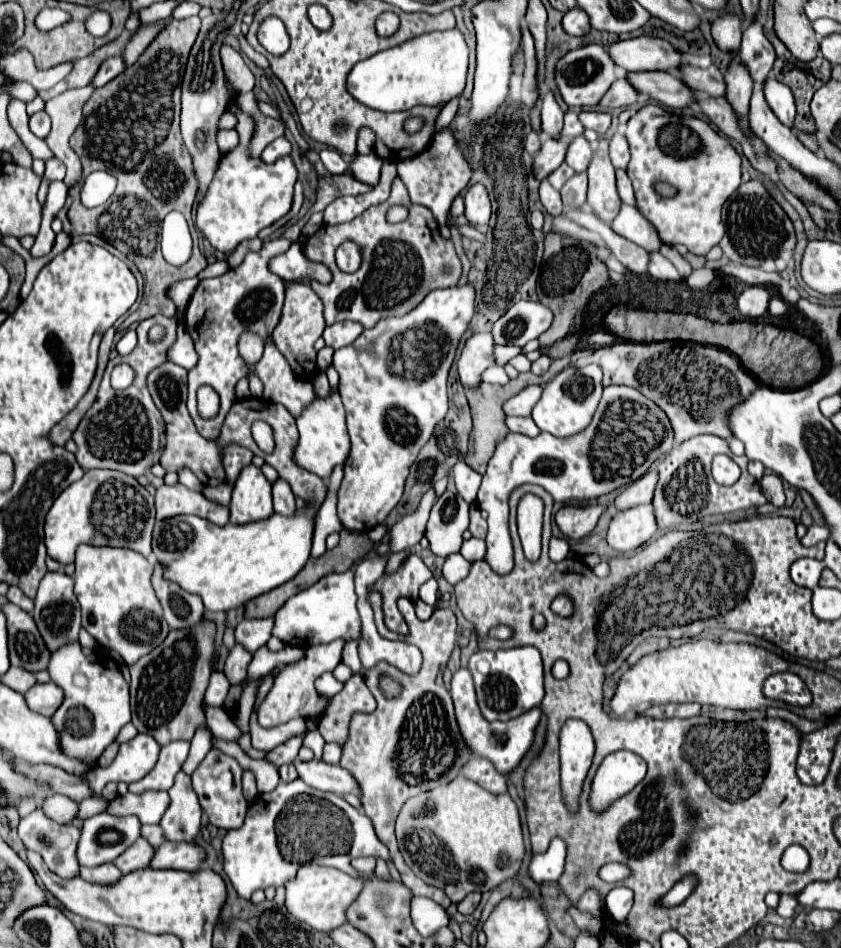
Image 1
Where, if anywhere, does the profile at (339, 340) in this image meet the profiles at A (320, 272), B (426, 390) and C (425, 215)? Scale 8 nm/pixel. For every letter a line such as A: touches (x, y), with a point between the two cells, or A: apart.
A: apart
B: touches (351, 342)
C: touches (348, 320)

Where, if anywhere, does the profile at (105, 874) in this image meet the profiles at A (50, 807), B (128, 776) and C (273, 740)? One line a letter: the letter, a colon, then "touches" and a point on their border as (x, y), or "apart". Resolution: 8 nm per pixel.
A: apart
B: apart
C: apart

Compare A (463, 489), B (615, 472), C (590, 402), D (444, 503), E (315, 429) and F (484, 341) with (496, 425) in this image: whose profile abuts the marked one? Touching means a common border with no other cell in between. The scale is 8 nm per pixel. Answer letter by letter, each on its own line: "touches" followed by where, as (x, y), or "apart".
A: touches (471, 467)
B: touches (493, 453)
C: touches (555, 376)
D: apart
E: apart
F: touches (472, 386)

